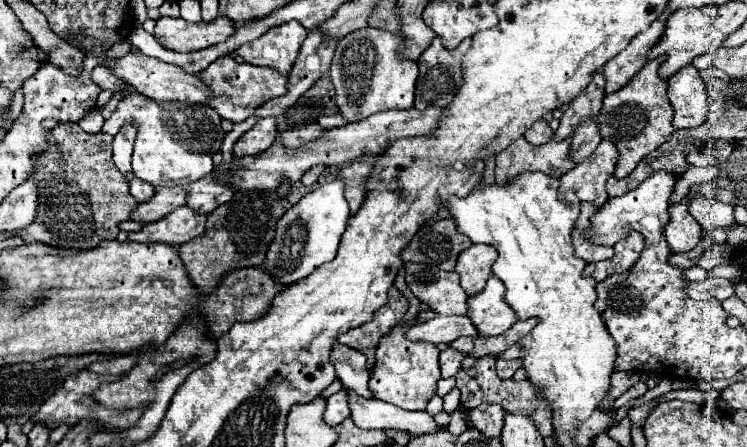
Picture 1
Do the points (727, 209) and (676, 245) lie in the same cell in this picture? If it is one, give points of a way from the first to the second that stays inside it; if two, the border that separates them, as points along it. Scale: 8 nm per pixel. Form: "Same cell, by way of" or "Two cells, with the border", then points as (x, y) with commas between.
Two cells, with the border (687, 205), (687, 210), (689, 211), (689, 214), (691, 214), (693, 218), (697, 219), (697, 222), (699, 222), (703, 230)

